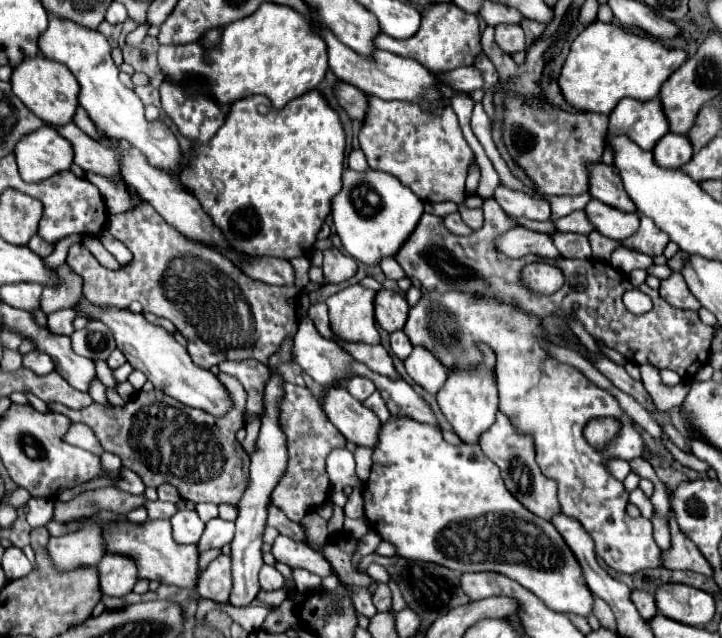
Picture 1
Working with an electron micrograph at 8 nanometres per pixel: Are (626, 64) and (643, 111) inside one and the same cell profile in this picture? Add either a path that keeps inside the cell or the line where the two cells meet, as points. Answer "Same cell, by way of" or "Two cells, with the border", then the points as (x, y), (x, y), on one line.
Two cells, with the border (608, 115), (615, 109), (615, 106), (617, 106), (617, 104), (622, 99), (632, 98), (635, 100), (649, 101), (658, 98)

